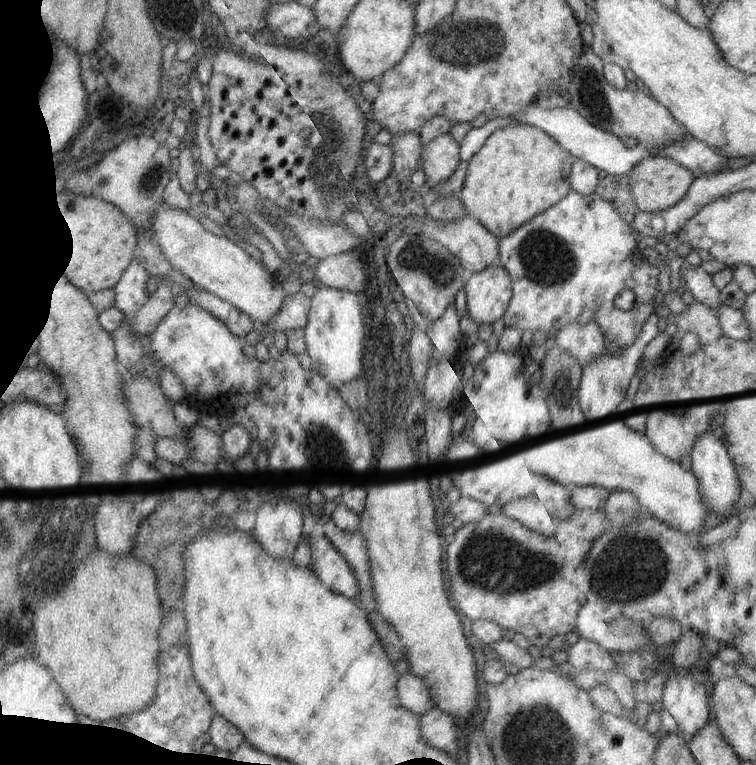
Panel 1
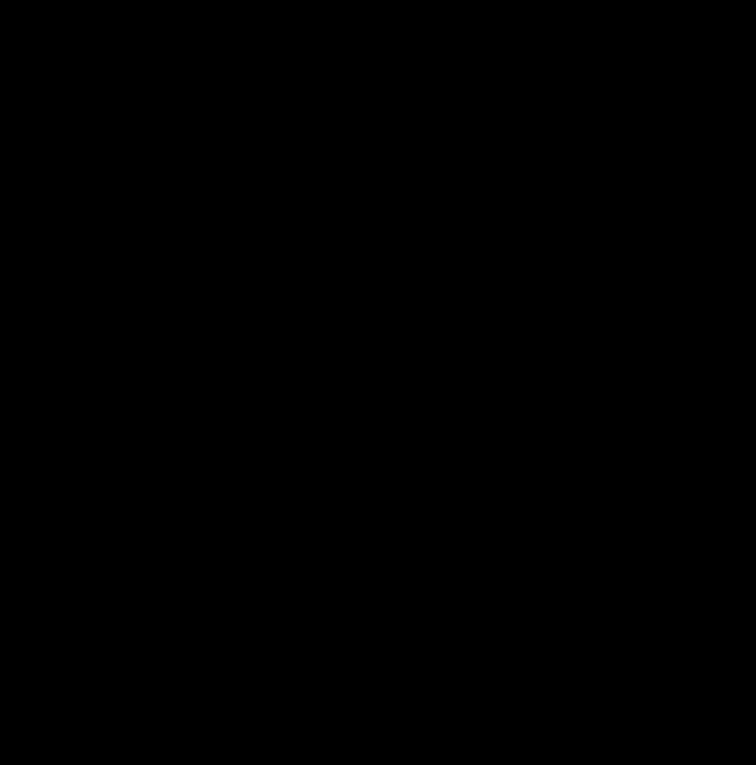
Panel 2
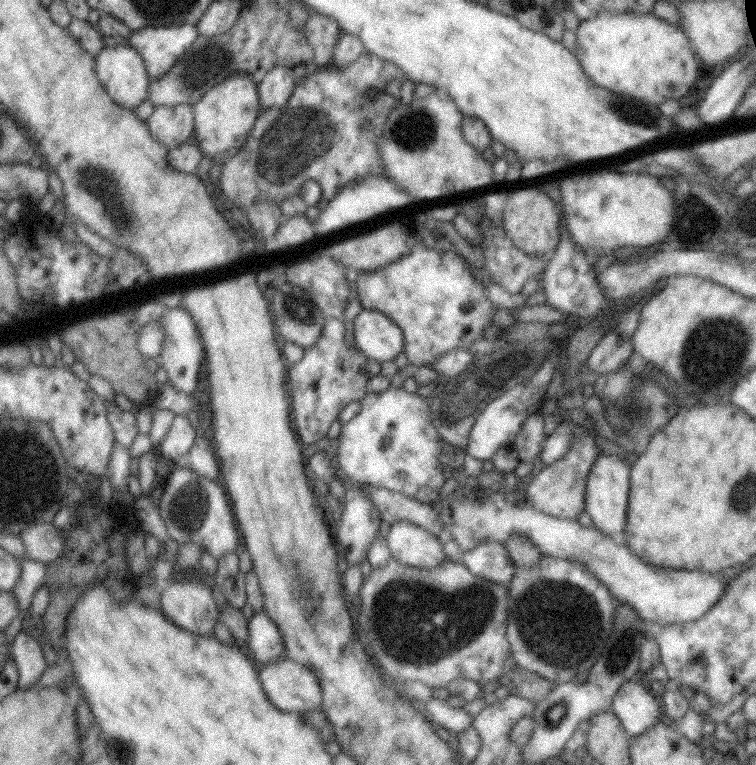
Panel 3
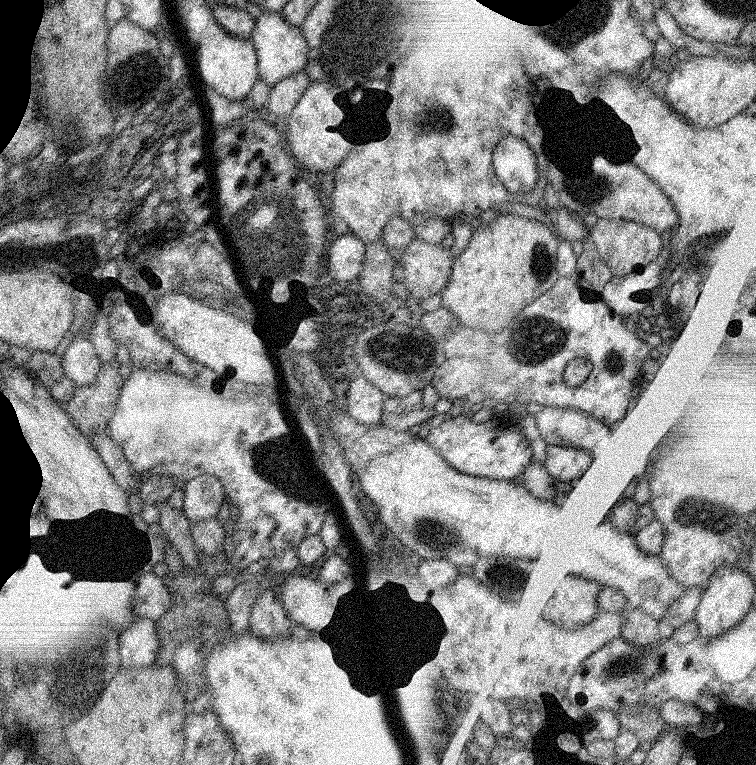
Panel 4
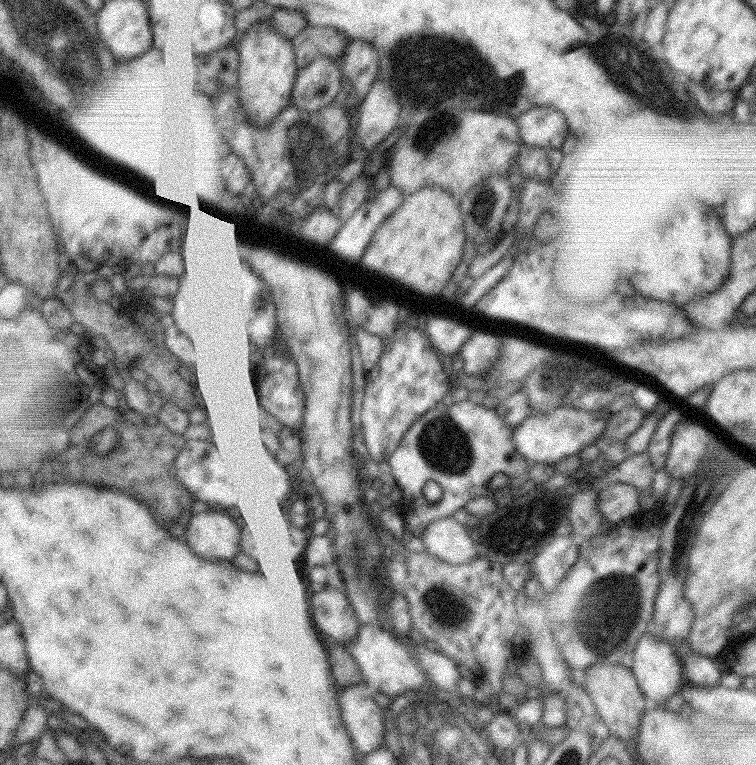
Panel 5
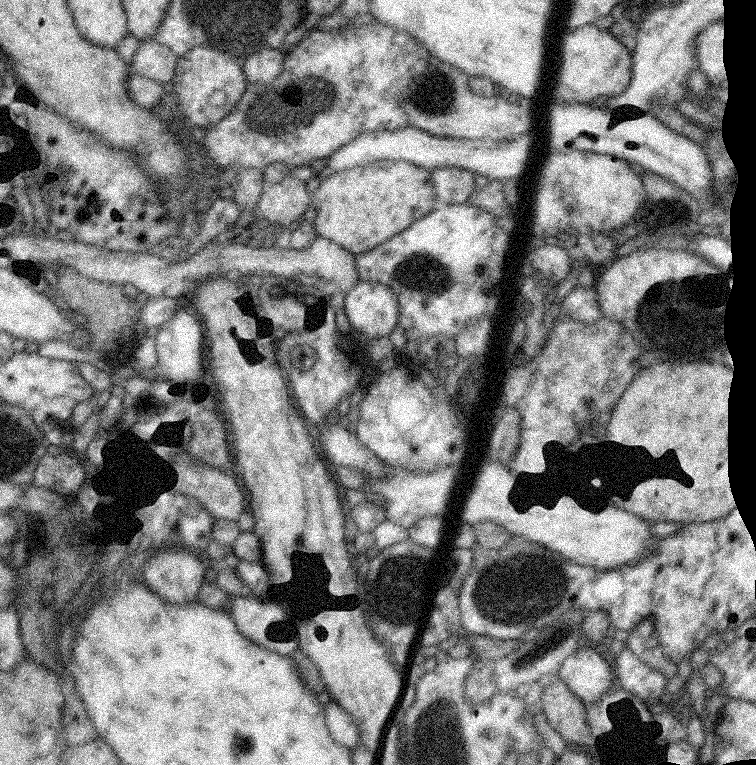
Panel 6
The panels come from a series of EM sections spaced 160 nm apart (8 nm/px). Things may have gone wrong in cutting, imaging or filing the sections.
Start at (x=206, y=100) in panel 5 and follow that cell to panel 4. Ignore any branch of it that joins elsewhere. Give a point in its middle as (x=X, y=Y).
(x=282, y=98)

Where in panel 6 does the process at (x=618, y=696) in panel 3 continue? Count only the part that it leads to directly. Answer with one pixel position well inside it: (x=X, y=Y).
(x=584, y=672)

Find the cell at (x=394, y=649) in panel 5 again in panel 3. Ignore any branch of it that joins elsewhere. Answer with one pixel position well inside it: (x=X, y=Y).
(x=288, y=686)

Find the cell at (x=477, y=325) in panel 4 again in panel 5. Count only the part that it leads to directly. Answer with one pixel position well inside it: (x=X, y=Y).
(x=404, y=265)

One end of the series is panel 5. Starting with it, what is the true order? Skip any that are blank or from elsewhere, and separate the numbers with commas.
5, 3, 6, 1, 4

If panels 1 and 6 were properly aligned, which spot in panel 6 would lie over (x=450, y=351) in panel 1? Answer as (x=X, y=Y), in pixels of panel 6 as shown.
(x=338, y=371)

